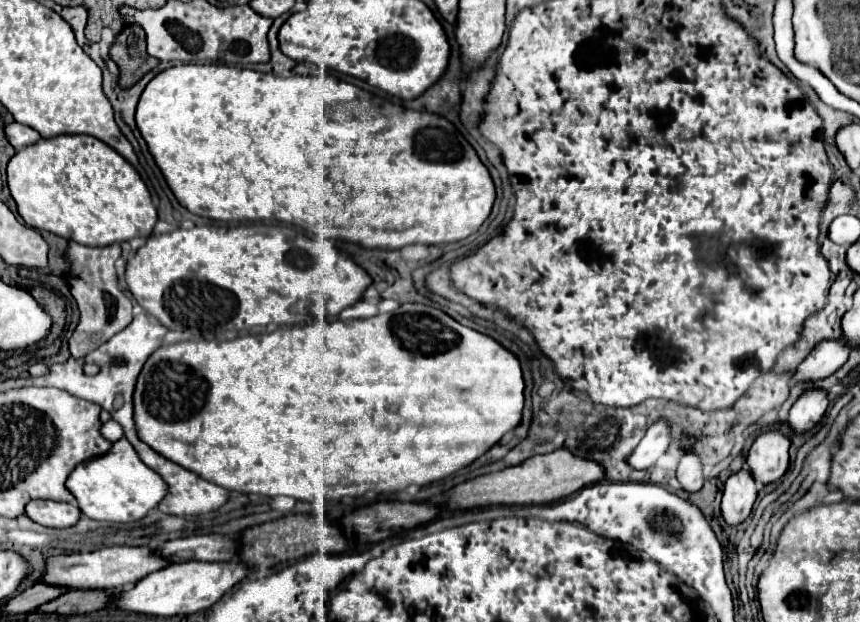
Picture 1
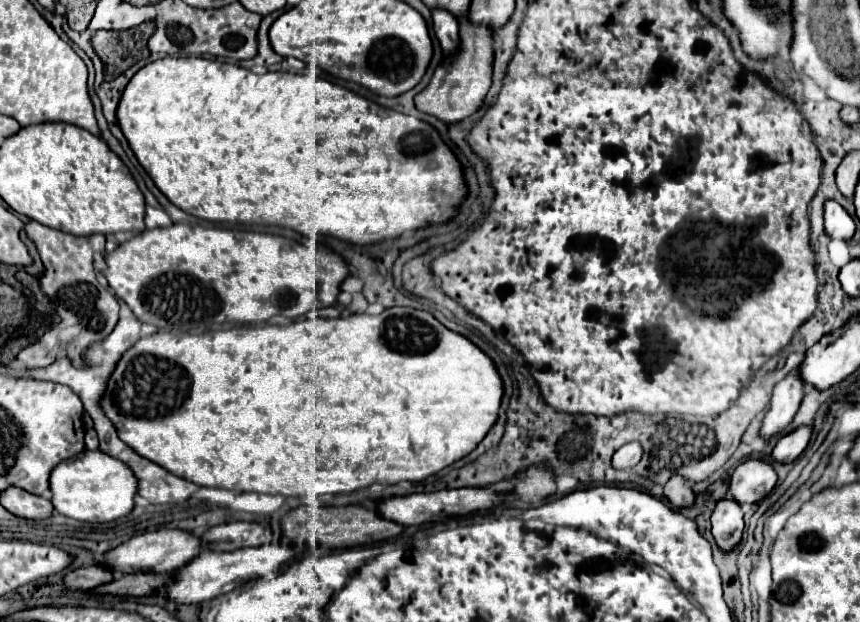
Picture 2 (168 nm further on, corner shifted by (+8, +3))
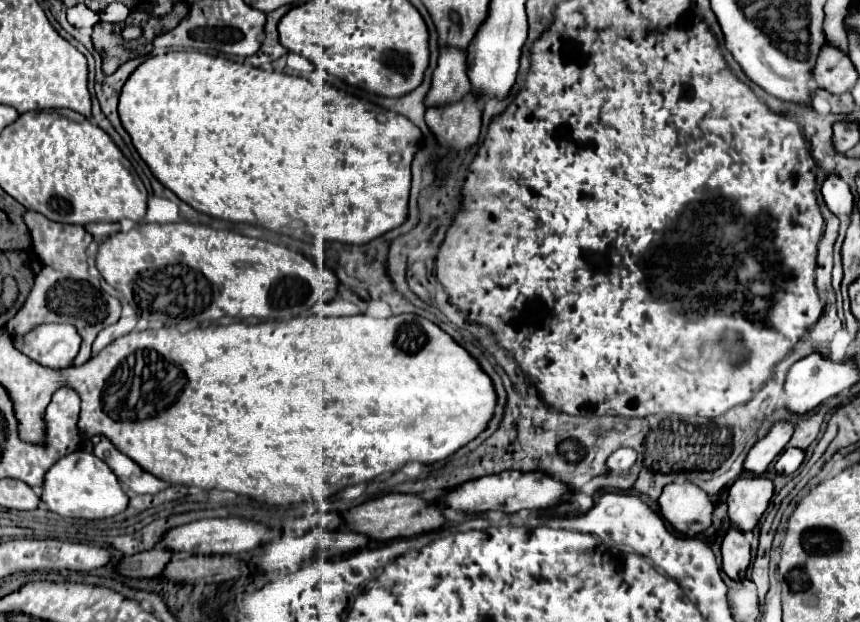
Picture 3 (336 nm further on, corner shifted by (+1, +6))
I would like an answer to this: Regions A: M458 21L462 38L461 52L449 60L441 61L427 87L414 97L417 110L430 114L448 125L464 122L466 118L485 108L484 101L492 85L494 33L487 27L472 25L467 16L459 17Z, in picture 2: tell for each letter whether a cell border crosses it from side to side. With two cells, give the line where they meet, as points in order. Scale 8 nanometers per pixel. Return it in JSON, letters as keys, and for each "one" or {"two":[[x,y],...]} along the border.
{"A":"one"}

